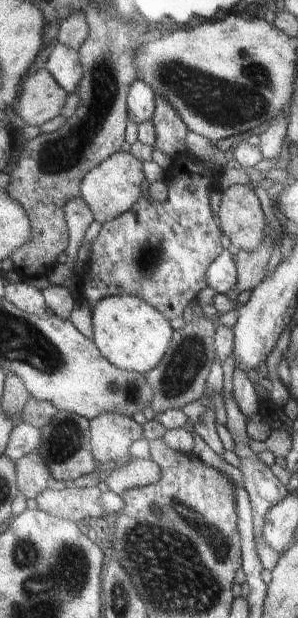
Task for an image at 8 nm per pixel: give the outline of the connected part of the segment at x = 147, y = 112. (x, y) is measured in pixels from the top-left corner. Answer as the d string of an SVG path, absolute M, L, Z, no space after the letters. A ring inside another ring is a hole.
M137 80L129 94L129 116L138 125L152 121L157 113L157 94L144 80Z

